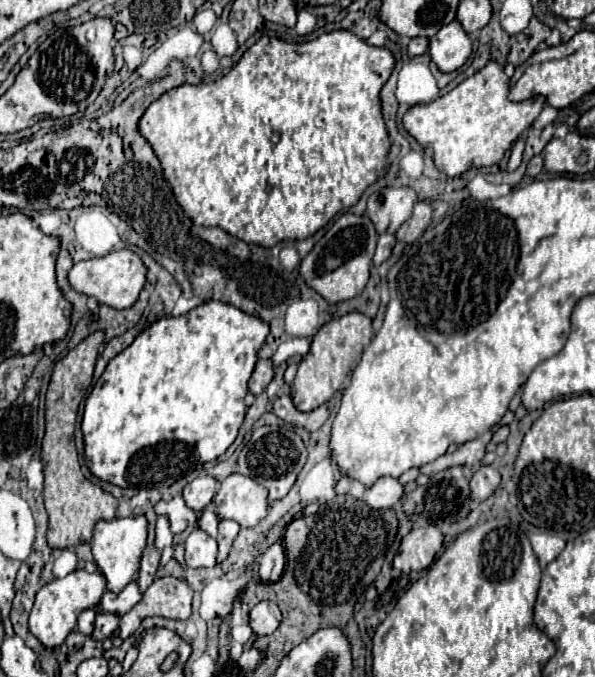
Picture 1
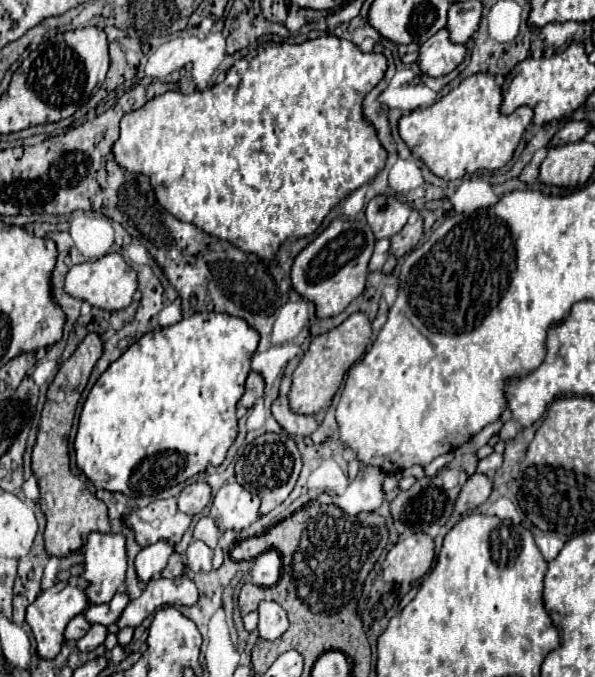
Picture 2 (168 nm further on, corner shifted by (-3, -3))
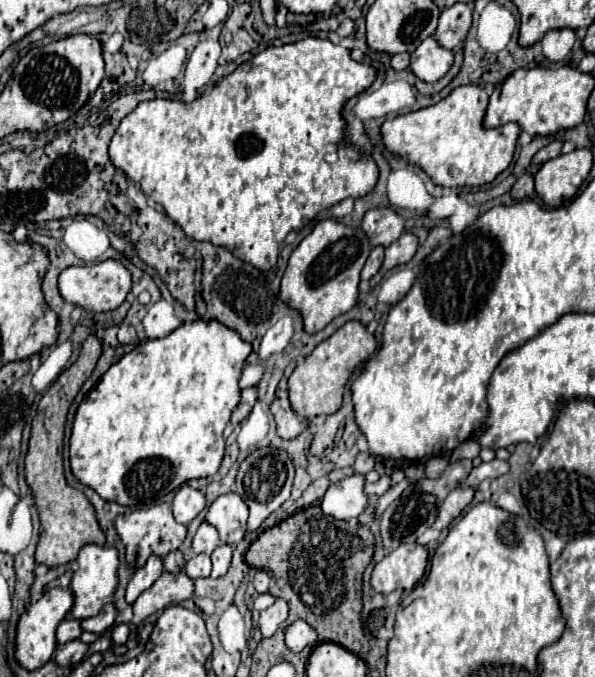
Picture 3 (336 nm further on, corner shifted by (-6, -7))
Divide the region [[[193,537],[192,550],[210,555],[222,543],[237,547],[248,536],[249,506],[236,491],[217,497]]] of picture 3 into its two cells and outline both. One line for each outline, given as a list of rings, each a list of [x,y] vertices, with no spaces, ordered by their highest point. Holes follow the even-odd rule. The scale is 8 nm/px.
[[[236,491],[217,497],[210,505],[205,522],[216,527],[221,542],[237,547],[248,536],[249,506]]]
[[[204,522],[198,527],[192,543],[192,550],[194,553],[210,555],[210,553],[213,553],[223,542],[221,542],[216,527],[213,527],[210,523]]]

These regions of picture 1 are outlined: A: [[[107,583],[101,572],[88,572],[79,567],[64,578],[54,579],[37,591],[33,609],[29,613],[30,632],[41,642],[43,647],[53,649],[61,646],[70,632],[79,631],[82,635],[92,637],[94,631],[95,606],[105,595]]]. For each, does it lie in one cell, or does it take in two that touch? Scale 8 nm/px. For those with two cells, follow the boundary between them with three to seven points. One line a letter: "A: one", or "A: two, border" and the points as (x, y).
A: two, border (93, 609), (88, 607), (77, 617), (75, 629)

